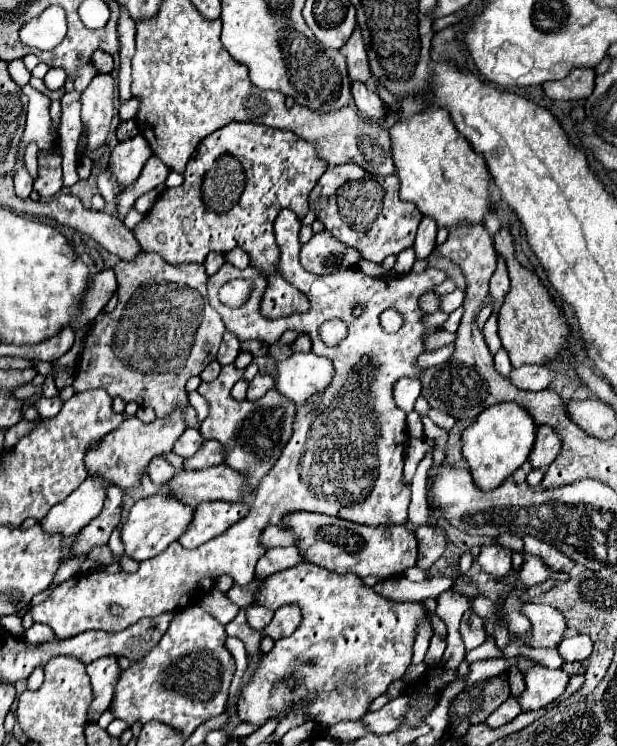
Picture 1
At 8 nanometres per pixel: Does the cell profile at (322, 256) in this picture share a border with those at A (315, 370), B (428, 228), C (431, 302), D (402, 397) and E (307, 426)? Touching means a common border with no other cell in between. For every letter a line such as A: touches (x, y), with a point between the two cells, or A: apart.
A: apart
B: apart
C: apart
D: apart
E: touches (315, 273)

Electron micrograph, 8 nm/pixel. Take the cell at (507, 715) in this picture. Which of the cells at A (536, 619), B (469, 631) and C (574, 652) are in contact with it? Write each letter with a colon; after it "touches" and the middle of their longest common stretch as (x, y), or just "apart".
A: apart
B: apart
C: apart

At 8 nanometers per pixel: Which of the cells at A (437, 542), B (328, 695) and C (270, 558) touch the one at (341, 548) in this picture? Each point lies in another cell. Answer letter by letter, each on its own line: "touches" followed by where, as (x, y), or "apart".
A: touches (417, 547)
B: touches (333, 571)
C: touches (299, 553)

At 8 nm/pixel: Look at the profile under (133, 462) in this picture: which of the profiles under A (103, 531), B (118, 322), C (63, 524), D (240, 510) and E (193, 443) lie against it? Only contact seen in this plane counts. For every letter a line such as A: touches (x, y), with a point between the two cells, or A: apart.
A: touches (117, 486)
B: touches (172, 412)
C: touches (101, 477)
D: apart
E: touches (177, 439)

